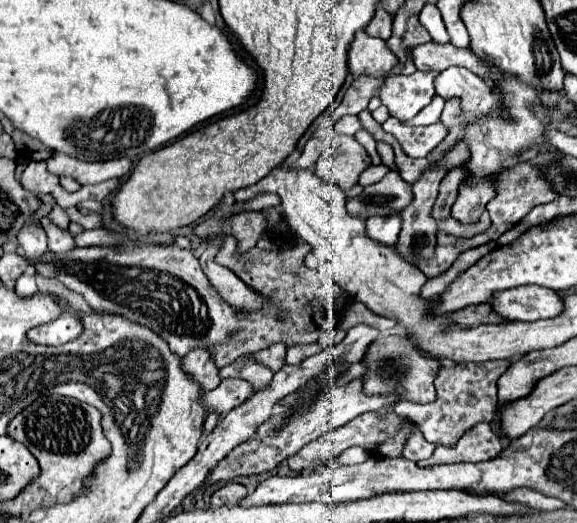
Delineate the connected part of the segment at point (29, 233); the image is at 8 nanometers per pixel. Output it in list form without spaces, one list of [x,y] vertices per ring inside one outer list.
[[[26,221],[24,229],[20,229],[20,233],[16,235],[16,239],[18,239],[24,255],[30,261],[36,261],[46,251],[46,233],[44,233],[44,229],[42,229],[40,223]]]

